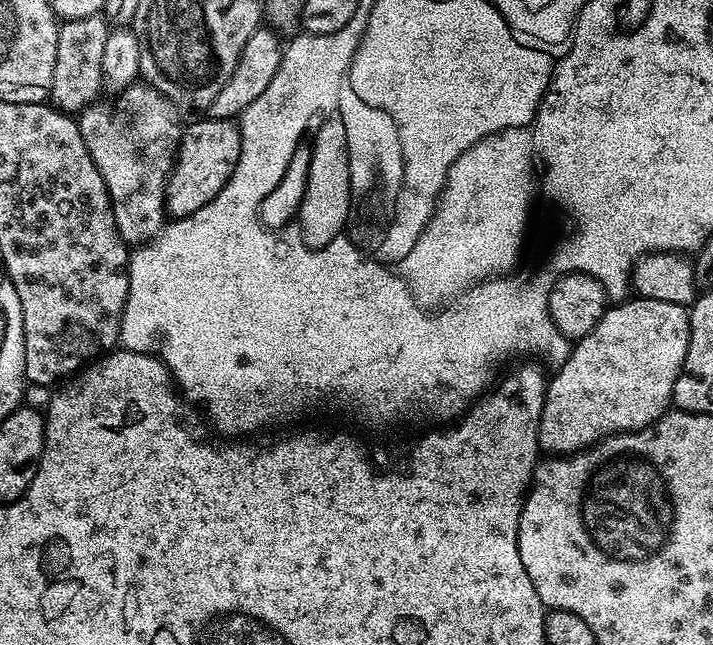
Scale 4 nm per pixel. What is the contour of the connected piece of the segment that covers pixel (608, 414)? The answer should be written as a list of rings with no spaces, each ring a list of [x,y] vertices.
[[[632,299],[609,307],[602,319],[593,326],[592,331],[579,337],[577,344],[580,345],[577,348],[575,345],[569,351],[568,359],[557,367],[560,369],[557,370],[556,377],[547,381],[538,433],[539,447],[548,451],[545,453],[579,452],[599,444],[607,436],[647,428],[669,411],[674,382],[680,376],[688,353],[690,316],[682,304]]]

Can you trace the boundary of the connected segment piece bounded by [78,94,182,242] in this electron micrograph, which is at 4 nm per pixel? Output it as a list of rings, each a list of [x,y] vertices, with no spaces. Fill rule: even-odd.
[[[159,94],[151,98],[152,108],[140,108],[136,112],[136,124],[140,128],[119,128],[115,118],[101,106],[85,108],[78,116],[86,150],[90,150],[106,182],[112,197],[116,229],[125,242],[150,240],[165,225],[164,187],[168,185],[176,149],[180,147],[182,128],[172,121],[173,109],[169,101]]]

